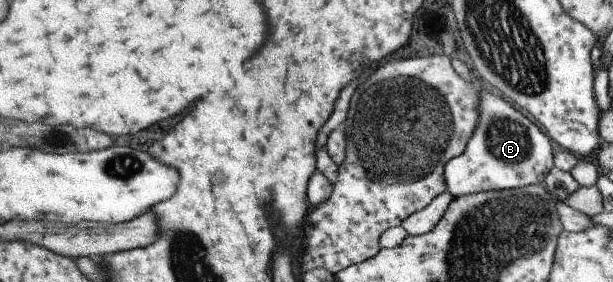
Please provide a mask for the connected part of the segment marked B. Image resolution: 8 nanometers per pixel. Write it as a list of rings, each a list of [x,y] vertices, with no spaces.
[[[482,89],[481,112],[477,128],[464,153],[452,158],[443,171],[447,192],[452,198],[542,184],[555,166],[552,141],[530,116],[520,113],[495,91]]]

